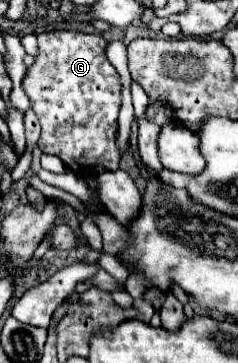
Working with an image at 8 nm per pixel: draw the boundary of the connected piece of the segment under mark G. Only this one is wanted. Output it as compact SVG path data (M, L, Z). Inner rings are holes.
M53 30L53 32L41 32L39 34L39 54L35 64L27 70L27 76L23 80L23 88L31 100L31 108L37 112L37 118L41 122L41 138L39 138L39 148L45 154L53 154L59 156L63 160L63 164L67 166L67 170L71 170L73 174L77 174L83 180L89 178L97 178L99 174L103 174L105 170L115 170L119 164L119 156L123 154L123 150L117 148L117 114L119 114L119 106L121 106L121 84L119 84L119 74L113 68L113 64L107 60L105 56L105 48L107 48L107 40L101 34L83 34L83 32L75 32L75 30Z

